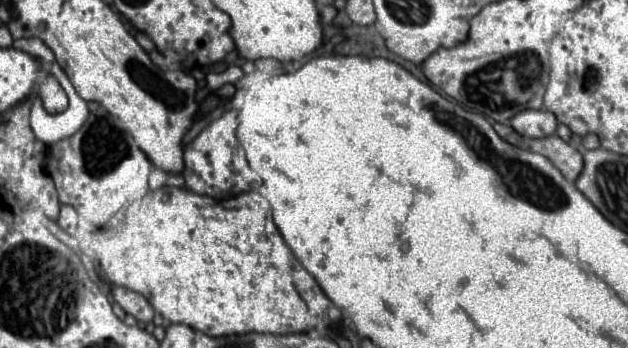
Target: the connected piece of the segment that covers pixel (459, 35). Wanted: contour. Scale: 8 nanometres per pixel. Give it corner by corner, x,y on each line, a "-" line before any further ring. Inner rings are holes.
462,18
452,20
452,22
450,22
450,26
448,26
446,36
442,38
442,46
444,46
444,48
456,46
458,42
466,40
466,32
468,32
468,20
462,20

